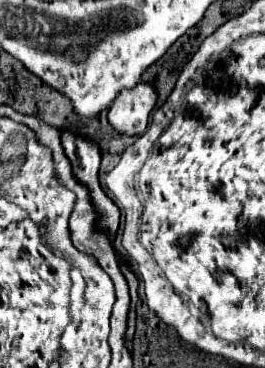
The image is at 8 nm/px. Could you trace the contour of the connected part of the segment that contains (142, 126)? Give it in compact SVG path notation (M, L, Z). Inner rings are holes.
M141 80L131 90L121 90L119 98L109 108L109 122L123 134L143 134L149 124L149 114L157 104L157 88Z

